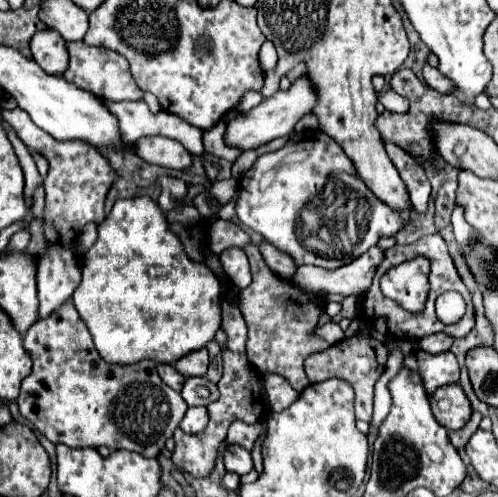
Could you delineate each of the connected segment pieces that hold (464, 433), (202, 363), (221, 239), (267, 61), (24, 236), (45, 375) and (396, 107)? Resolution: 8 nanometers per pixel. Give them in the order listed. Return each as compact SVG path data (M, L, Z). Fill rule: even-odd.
M474 411L470 417L470 421L468 421L462 429L458 429L458 431L450 431L450 441L452 441L452 445L454 445L456 449L464 449L466 443L468 443L468 439L472 437L472 433L478 429L481 420L482 415Z
M206 347L184 355L184 357L176 363L176 369L178 369L184 377L196 377L196 375L200 377L200 375L206 375L206 369L208 369L208 351L206 351Z
M216 219L210 225L210 235L208 235L208 247L220 255L222 251L230 249L230 247L244 247L250 243L250 235L238 227L232 221L224 221L224 219Z
M264 41L262 49L260 49L260 67L264 71L270 71L272 67L276 66L277 61L278 55L274 45L270 41Z
M21 230L15 233L10 241L9 247L6 248L4 252L9 253L11 251L25 250L30 242L31 235L28 231Z
M66 301L50 317L40 319L24 335L24 349L32 359L32 373L22 381L18 395L20 413L52 443L64 443L68 447L100 447L126 449L144 457L156 457L164 449L164 441L172 437L174 429L182 421L188 405L174 389L168 389L156 373L154 361L138 361L134 365L112 365L100 359L88 327L80 319L72 301Z
M388 89L386 93L380 95L380 103L388 109L388 111L396 113L406 113L409 110L409 101L404 99L402 95L398 95L396 91Z

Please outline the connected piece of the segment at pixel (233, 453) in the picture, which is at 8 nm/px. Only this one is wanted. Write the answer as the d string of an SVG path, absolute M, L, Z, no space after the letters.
M228 445L222 457L224 457L226 471L232 471L232 473L238 473L238 475L244 475L244 473L252 471L252 457L240 445Z

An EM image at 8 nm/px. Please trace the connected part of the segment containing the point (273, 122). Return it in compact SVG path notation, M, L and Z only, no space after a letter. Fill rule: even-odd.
M302 77L302 79L294 81L288 91L278 91L270 99L264 99L258 107L244 111L244 113L238 113L236 119L232 119L226 125L224 143L230 147L236 147L240 151L256 149L256 147L260 147L260 145L264 145L276 137L284 137L290 131L294 131L296 121L300 121L302 115L310 113L314 105L316 105L316 93L312 89L312 83L308 77Z

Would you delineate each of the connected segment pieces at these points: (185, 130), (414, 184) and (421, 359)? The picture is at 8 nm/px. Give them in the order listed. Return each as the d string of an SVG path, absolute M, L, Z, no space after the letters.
M144 99L140 101L102 101L110 113L114 117L118 117L118 125L120 125L120 141L128 141L128 145L132 145L134 141L138 141L140 137L146 137L146 135L164 135L164 137L170 137L170 139L176 139L180 141L192 155L202 155L204 153L204 147L202 147L202 131L196 129L194 125L188 125L182 117L176 117L174 113L168 113L168 111L160 111L160 113L152 113L148 109L148 105L144 103Z
M386 143L386 151L392 163L398 167L398 173L408 187L416 213L424 213L428 209L428 199L430 199L430 181L426 177L424 165L420 165L418 159L414 159L412 155L408 155L402 147L394 143Z
M416 351L416 357L410 355L404 359L404 365L412 365L412 369L416 369L422 379L424 379L424 387L428 393L434 393L438 387L448 385L448 383L456 383L460 377L460 367L456 361L456 355L446 351L446 353L426 353L426 351Z

